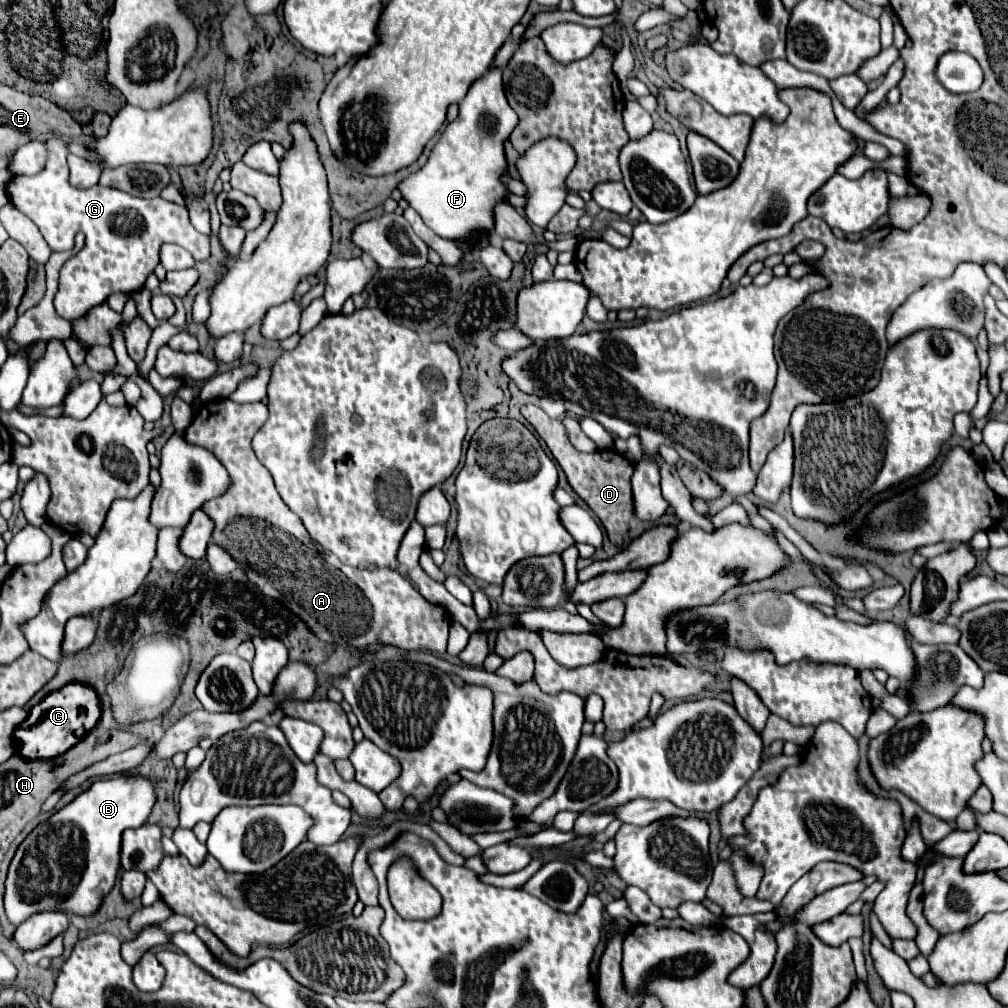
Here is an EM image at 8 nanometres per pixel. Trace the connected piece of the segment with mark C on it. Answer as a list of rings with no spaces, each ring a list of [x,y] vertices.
[[[80,683],[66,685],[64,689],[50,693],[42,703],[34,705],[26,721],[20,723],[20,727],[14,733],[22,741],[22,749],[18,749],[18,755],[26,761],[62,755],[74,745],[78,745],[90,733],[90,729],[96,725],[98,719],[100,719],[100,705],[96,693]]]

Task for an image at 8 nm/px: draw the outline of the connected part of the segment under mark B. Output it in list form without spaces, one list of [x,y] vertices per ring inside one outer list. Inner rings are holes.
[[[116,777],[94,781],[74,801],[28,833],[16,849],[6,875],[4,911],[16,927],[44,911],[90,917],[116,883],[120,869],[122,831],[142,827],[154,805],[154,787],[144,777]]]

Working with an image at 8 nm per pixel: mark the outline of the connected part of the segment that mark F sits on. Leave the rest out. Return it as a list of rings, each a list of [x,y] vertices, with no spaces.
[[[490,67],[458,103],[458,117],[442,131],[428,163],[400,183],[402,197],[436,235],[464,239],[476,229],[492,229],[494,203],[506,199],[506,187],[500,183],[500,175],[506,169],[502,143],[510,137],[516,123],[518,115],[504,95],[502,69]]]

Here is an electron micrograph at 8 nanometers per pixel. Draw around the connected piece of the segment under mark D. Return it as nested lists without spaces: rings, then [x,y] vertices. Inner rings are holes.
[[[524,405],[522,415],[532,423],[532,427],[538,431],[538,435],[546,441],[548,449],[552,451],[554,459],[566,473],[566,479],[570,487],[578,493],[578,497],[596,513],[596,517],[602,521],[606,527],[608,539],[614,545],[622,545],[624,535],[628,531],[628,523],[632,519],[632,491],[630,491],[630,477],[634,473],[634,463],[628,461],[624,455],[620,455],[614,449],[606,451],[596,451],[592,455],[588,453],[578,453],[568,437],[564,435],[564,425],[556,419],[550,419],[540,407],[536,405]]]

